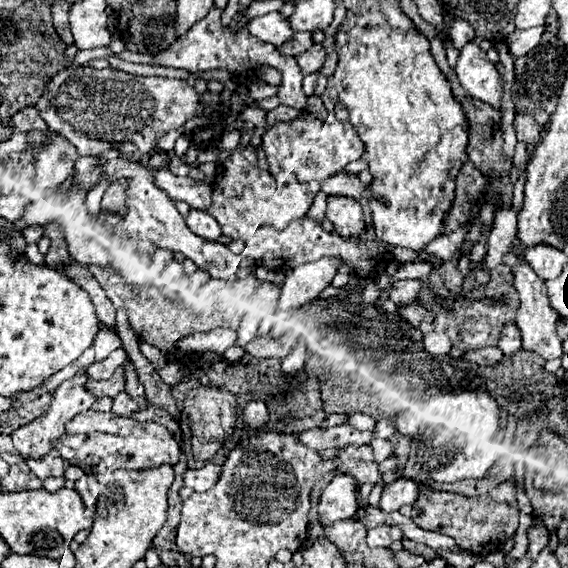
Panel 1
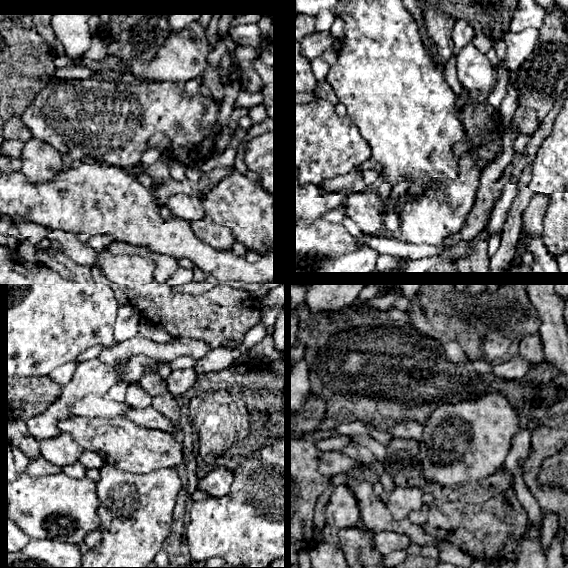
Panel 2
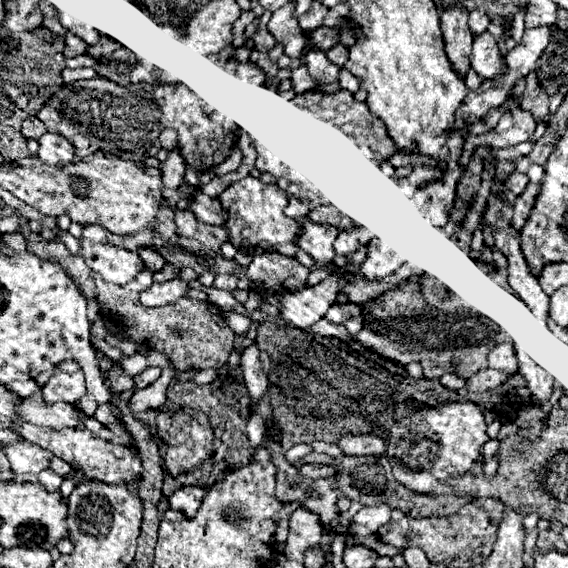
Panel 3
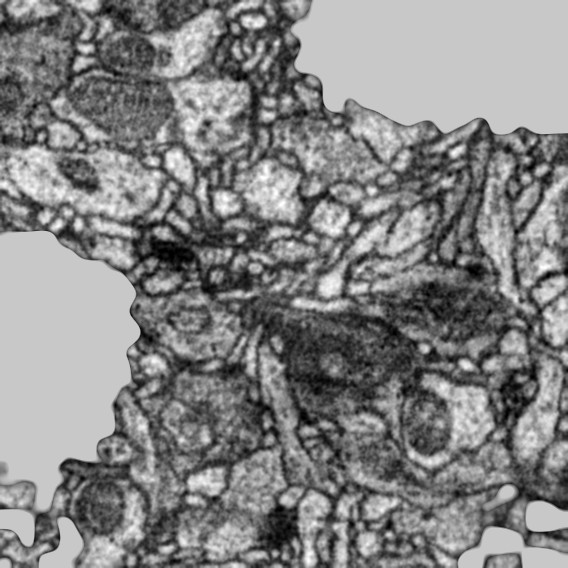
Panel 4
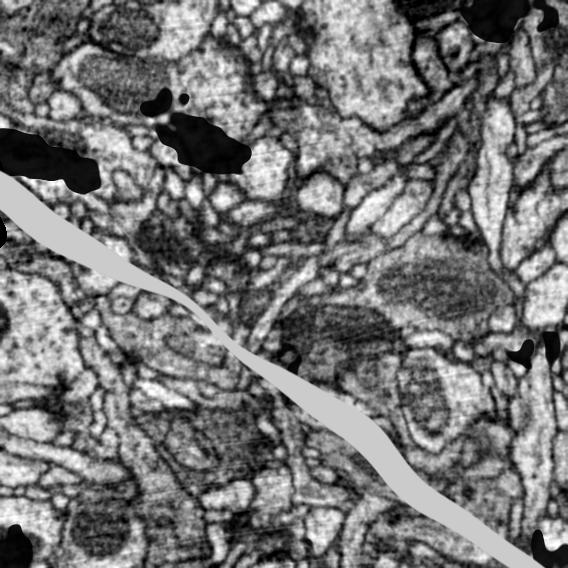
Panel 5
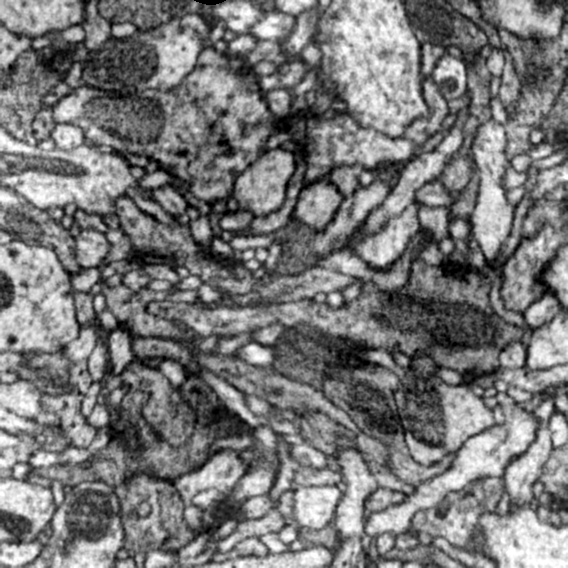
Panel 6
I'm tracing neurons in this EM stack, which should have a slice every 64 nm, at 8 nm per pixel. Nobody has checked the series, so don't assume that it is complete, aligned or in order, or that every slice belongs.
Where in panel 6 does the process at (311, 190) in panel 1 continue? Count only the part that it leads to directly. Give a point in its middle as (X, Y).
(261, 187)

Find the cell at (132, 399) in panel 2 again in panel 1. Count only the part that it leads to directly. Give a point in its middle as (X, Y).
(123, 405)

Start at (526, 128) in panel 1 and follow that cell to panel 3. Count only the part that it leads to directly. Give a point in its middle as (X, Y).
(534, 98)

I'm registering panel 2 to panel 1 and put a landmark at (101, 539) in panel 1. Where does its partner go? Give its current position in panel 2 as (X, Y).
(110, 543)

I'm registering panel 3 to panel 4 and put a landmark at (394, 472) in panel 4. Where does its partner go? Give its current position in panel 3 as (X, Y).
(382, 487)

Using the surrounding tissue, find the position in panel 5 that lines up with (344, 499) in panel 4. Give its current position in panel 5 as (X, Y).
(357, 516)

